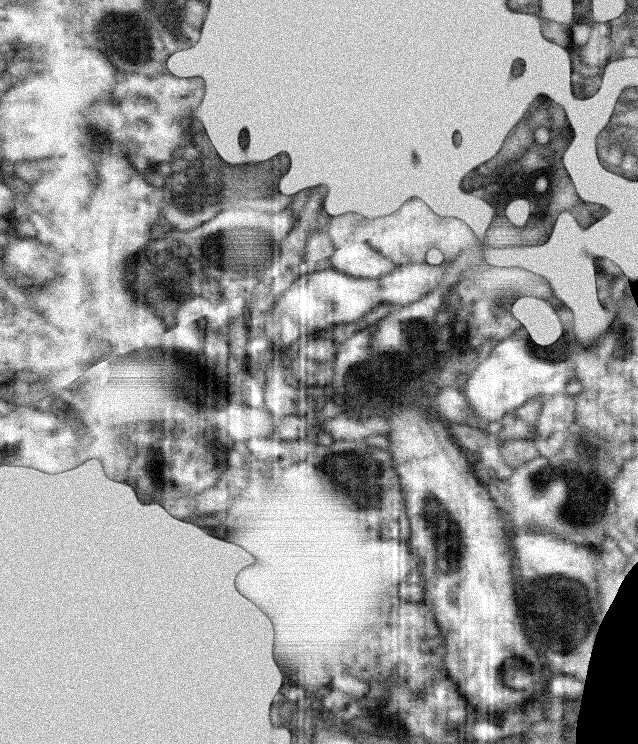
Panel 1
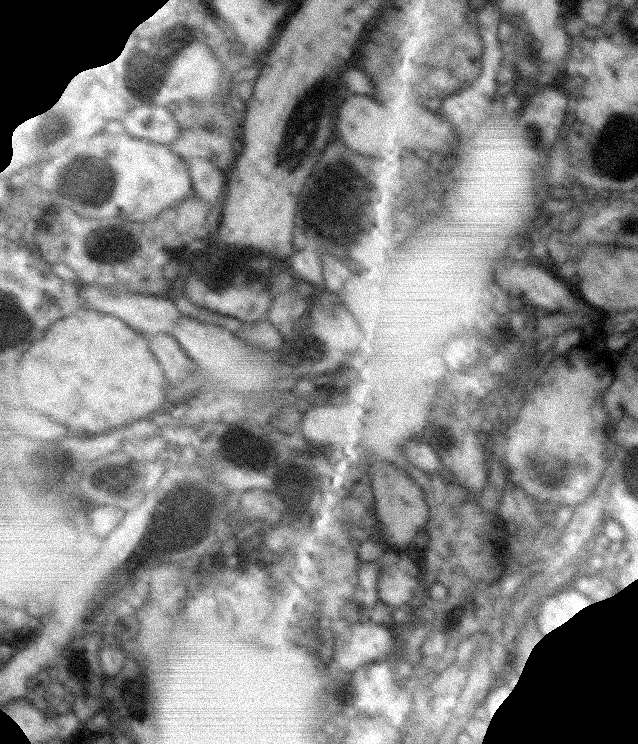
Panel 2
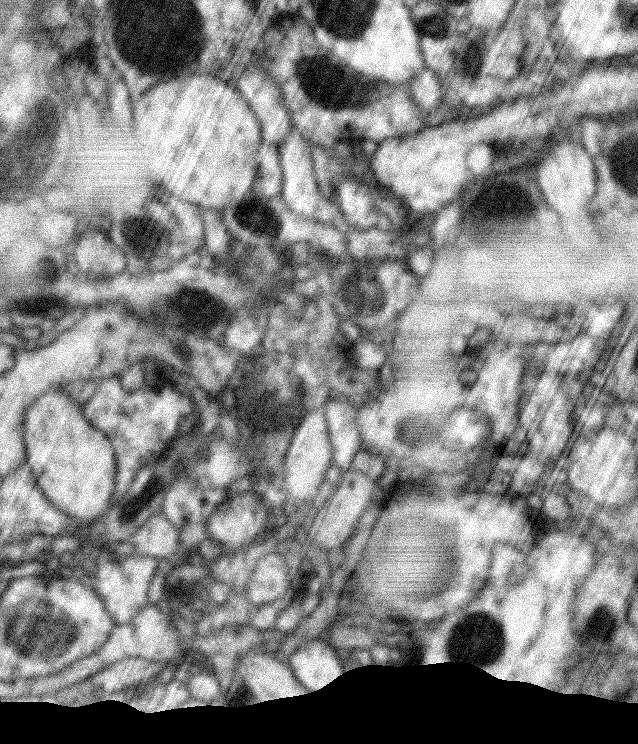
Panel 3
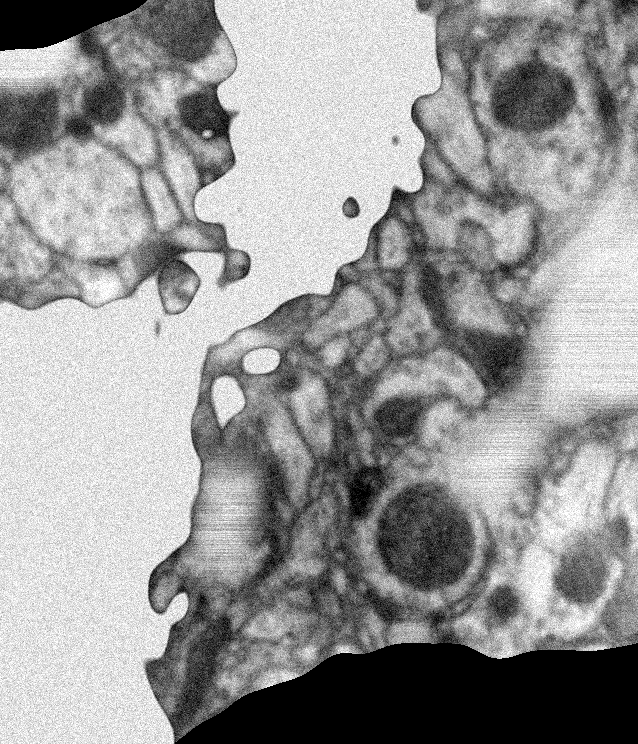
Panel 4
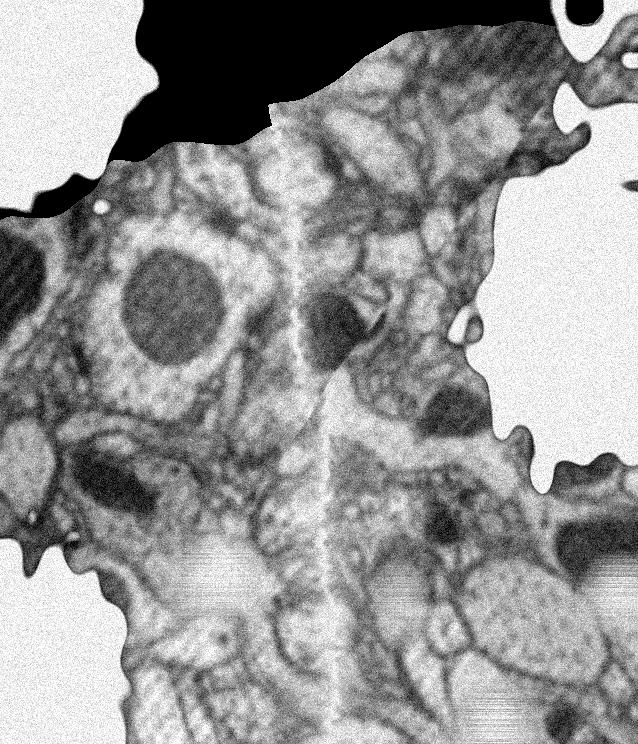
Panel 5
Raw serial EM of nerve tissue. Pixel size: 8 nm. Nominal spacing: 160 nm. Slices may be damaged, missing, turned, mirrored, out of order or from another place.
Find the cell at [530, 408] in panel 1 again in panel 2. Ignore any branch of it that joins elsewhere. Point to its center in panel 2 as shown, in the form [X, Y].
[206, 144]

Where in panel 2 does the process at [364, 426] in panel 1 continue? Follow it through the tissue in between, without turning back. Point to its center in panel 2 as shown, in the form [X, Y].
[307, 266]

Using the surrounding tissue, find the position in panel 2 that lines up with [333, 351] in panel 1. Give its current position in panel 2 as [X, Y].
[270, 323]

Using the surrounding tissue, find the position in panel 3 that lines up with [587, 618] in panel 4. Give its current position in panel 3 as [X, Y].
[555, 675]

